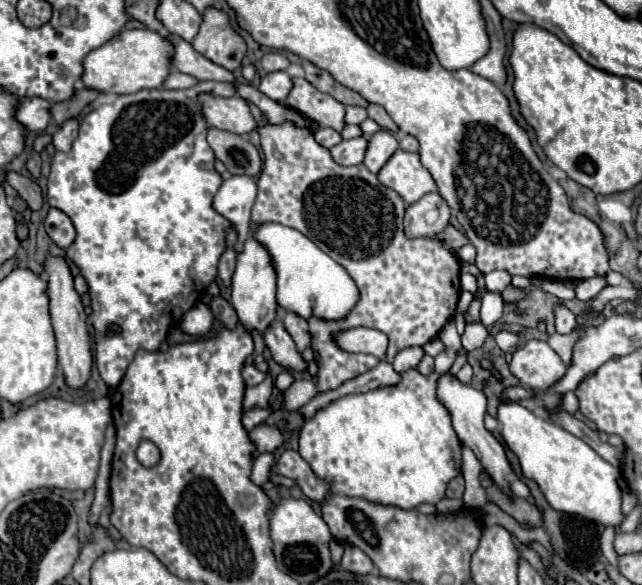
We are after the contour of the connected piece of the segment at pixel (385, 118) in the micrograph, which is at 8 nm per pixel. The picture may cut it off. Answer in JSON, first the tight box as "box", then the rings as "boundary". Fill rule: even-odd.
{"box":[368,104,398,134],"boundary":[[[370,104],[368,108],[368,114],[370,114],[370,118],[374,120],[374,122],[378,122],[380,124],[380,128],[384,128],[384,130],[388,130],[388,132],[394,132],[394,134],[398,134],[398,126],[394,124],[394,120],[386,114],[386,110],[382,108],[382,106],[378,106],[378,104]]]}

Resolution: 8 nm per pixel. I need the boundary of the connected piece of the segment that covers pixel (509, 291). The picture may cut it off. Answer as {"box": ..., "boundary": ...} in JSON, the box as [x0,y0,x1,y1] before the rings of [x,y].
{"box":[502,286,526,304],"boundary":[[[508,286],[508,288],[502,292],[502,298],[504,298],[504,302],[506,302],[506,304],[516,304],[516,302],[520,302],[520,300],[524,300],[524,298],[526,298],[526,292],[524,292],[524,290],[518,290],[518,288]]]}

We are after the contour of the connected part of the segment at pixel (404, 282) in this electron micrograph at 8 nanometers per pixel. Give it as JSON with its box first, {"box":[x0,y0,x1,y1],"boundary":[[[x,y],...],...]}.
{"box":[252,124,468,394],"boundary":[[[266,124],[258,130],[262,138],[262,148],[266,154],[264,168],[258,180],[258,198],[252,208],[252,228],[262,222],[278,222],[284,226],[292,226],[300,230],[304,236],[308,236],[322,252],[332,256],[338,264],[342,264],[348,274],[354,278],[360,300],[354,306],[354,310],[348,314],[348,318],[340,322],[324,322],[318,318],[310,318],[310,334],[314,340],[314,358],[318,362],[318,382],[316,394],[326,392],[332,388],[338,388],[346,380],[352,380],[374,366],[378,366],[378,358],[370,354],[350,354],[342,350],[334,336],[358,326],[364,328],[376,328],[384,332],[390,340],[386,362],[394,362],[394,356],[408,348],[408,346],[424,346],[430,340],[434,340],[442,328],[448,324],[448,320],[456,314],[456,304],[460,296],[460,258],[458,250],[468,244],[468,236],[454,228],[446,226],[440,234],[432,238],[408,238],[404,234],[402,218],[406,210],[406,202],[388,186],[384,186],[364,164],[356,166],[340,166],[332,160],[330,150],[320,146],[312,134],[304,128],[296,128],[292,124],[280,124],[272,126]]]}

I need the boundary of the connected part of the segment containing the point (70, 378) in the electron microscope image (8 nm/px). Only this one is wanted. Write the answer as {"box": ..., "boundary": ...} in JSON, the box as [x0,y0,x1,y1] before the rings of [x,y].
{"box":[46,258,92,390],"boundary":[[[48,258],[46,260],[48,270],[48,296],[50,296],[50,316],[52,326],[56,332],[56,348],[58,348],[58,366],[62,368],[64,382],[70,390],[84,388],[90,378],[92,370],[92,352],[90,352],[90,336],[86,330],[86,314],[80,302],[80,296],[74,290],[72,274],[64,258]]]}

